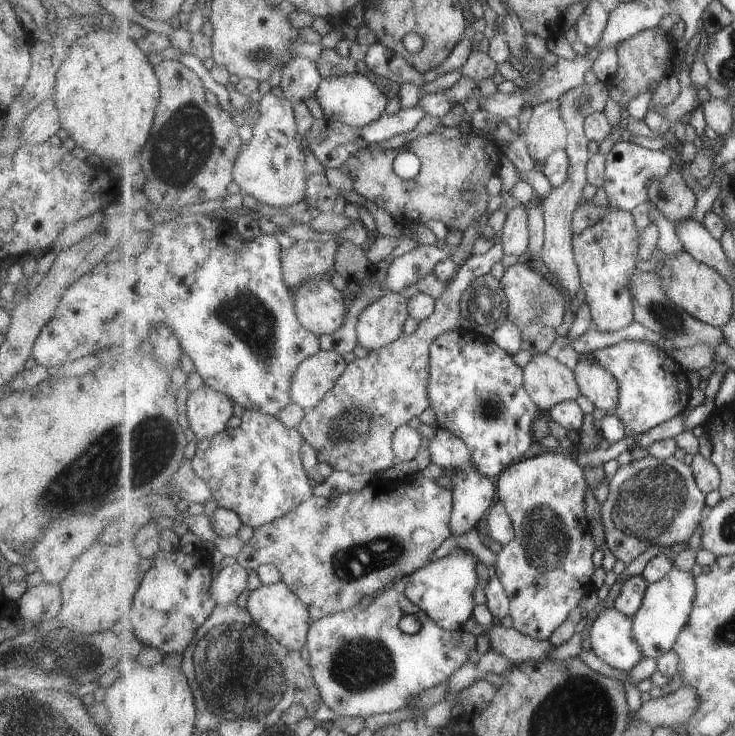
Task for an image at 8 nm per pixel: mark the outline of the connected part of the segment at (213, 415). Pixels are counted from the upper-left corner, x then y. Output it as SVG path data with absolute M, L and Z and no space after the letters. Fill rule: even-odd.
M209 386L198 388L185 398L186 423L197 441L211 438L227 428L235 408L232 398Z

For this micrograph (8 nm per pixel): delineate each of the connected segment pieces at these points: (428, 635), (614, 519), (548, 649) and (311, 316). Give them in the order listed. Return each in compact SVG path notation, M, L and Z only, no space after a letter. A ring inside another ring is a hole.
M393 586L378 594L365 610L361 606L355 606L345 612L327 614L315 622L311 620L310 624L306 646L308 662L315 682L320 687L324 703L339 716L367 718L372 714L392 713L404 709L409 704L409 698L415 698L421 692L449 680L453 673L468 662L469 650L477 648L479 643L479 636L466 633L462 628L441 628L413 604L405 592L396 592ZM407 616L413 616L420 623L420 629L415 634L406 634L399 628L400 620Z
M651 454L640 460L631 461L618 468L608 486L608 496L600 507L600 518L604 527L604 540L611 553L625 564L633 562L650 546L671 547L688 542L701 526L701 511L705 506L705 493L696 481L692 465L687 465L679 458L672 456L665 460Z
M494 621L490 626L483 626L480 637L491 642L490 650L495 654L500 654L515 662L521 659L549 658L555 652L556 647L550 640L535 640L531 636L525 636L514 626L506 628L498 621Z
M315 277L294 290L297 318L317 334L333 334L345 324L345 298L329 277Z

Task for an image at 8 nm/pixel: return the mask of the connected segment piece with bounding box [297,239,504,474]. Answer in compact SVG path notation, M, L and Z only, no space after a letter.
M499 239L487 254L471 254L460 266L457 276L436 299L437 306L431 318L420 322L414 333L404 333L397 342L368 351L367 356L348 363L333 390L319 406L306 411L297 425L305 441L316 451L318 461L350 474L377 474L397 462L393 448L396 430L411 418L418 418L431 404L427 386L433 340L449 330L463 329L461 296L474 280L491 273L493 266L503 260L503 253L503 242Z

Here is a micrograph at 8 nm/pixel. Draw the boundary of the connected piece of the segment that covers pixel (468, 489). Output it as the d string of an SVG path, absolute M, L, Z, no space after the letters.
M436 428L436 433L429 446L431 462L442 468L453 468L453 481L455 488L452 490L454 507L452 512L451 532L453 536L461 536L471 529L477 530L482 521L483 514L497 501L498 488L496 479L485 476L473 462L472 450L469 445L455 434L445 428Z

